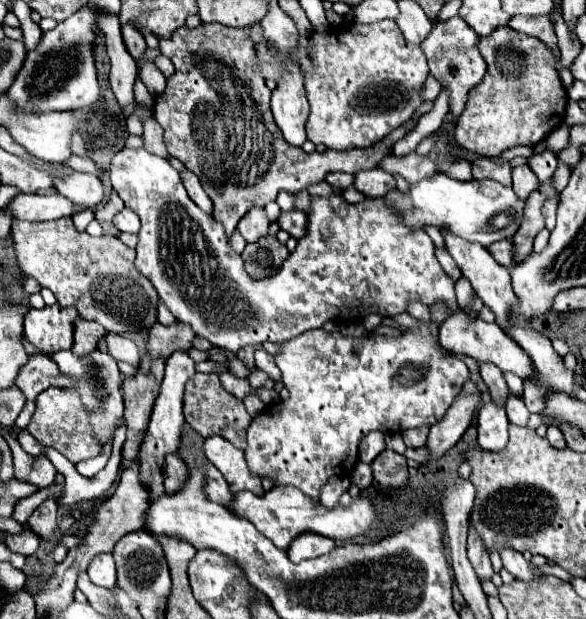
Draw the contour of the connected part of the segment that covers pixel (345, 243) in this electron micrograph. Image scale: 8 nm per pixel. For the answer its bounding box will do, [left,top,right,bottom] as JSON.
[110,149,460,353]

